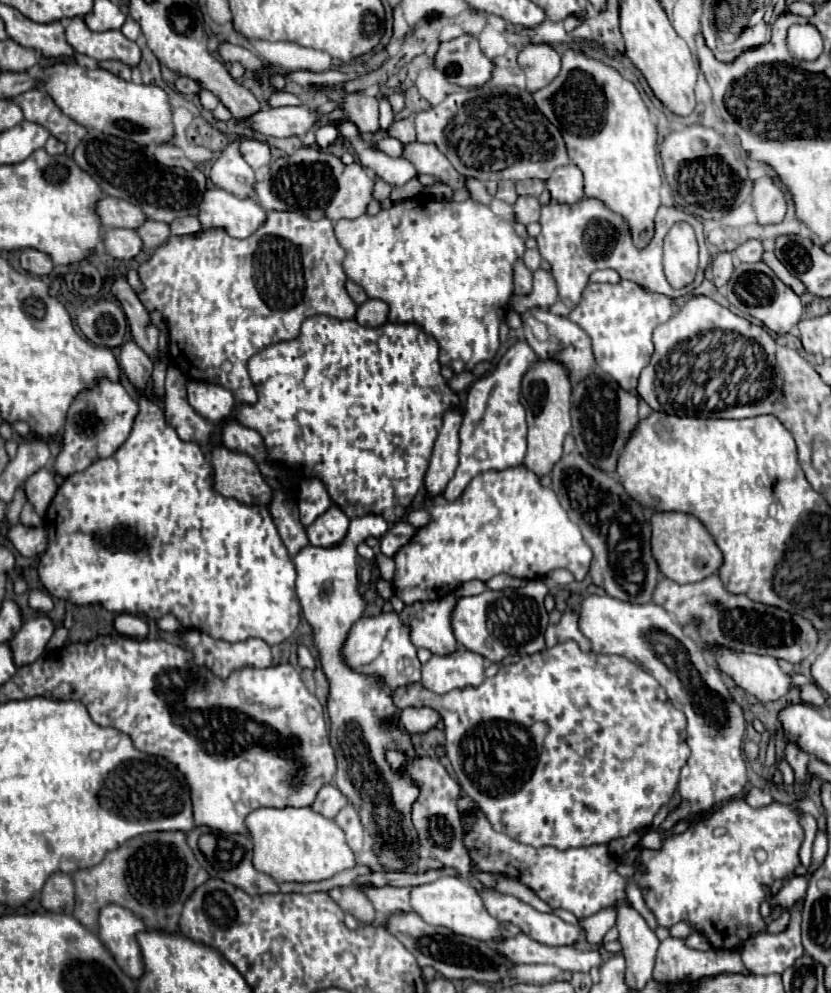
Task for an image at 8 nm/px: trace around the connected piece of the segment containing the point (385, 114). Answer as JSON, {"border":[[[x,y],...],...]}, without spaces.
{"border":[[[381,99],[381,103],[379,103],[379,123],[381,123],[381,129],[387,131],[393,121],[395,121],[395,113],[391,109],[389,99]]]}

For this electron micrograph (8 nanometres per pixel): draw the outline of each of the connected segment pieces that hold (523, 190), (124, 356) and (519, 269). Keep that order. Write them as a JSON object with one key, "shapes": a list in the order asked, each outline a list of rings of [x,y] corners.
{"shapes":[[[[525,179],[525,181],[519,181],[517,183],[517,193],[519,195],[535,195],[539,197],[545,189],[545,183],[541,179]]],[[[125,341],[121,345],[121,359],[119,359],[121,369],[125,371],[125,375],[129,377],[129,381],[141,391],[147,381],[151,379],[151,371],[153,371],[153,361],[147,357],[147,353],[133,341]]],[[[519,259],[515,265],[515,295],[529,295],[533,287],[533,273]]]]}

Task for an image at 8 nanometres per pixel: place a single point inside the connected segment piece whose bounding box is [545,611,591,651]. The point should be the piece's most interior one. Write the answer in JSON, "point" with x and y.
{"point":[568,628]}

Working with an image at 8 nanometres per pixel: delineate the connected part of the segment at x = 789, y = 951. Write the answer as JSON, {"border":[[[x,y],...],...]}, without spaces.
{"border":[[[801,903],[795,905],[785,931],[777,935],[763,935],[759,931],[755,939],[747,939],[739,951],[745,965],[757,975],[783,973],[791,967],[795,959],[805,953],[801,945]]]}

